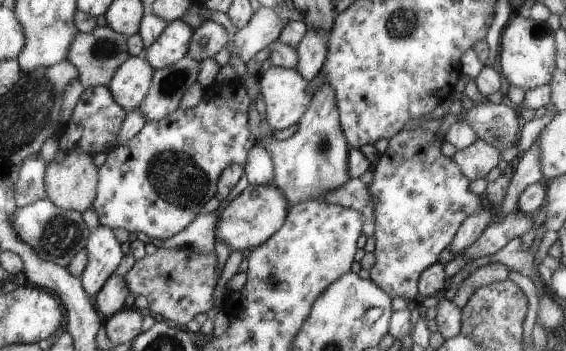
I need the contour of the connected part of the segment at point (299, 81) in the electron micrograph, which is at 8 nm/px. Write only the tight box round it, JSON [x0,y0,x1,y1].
[258,65,315,131]

